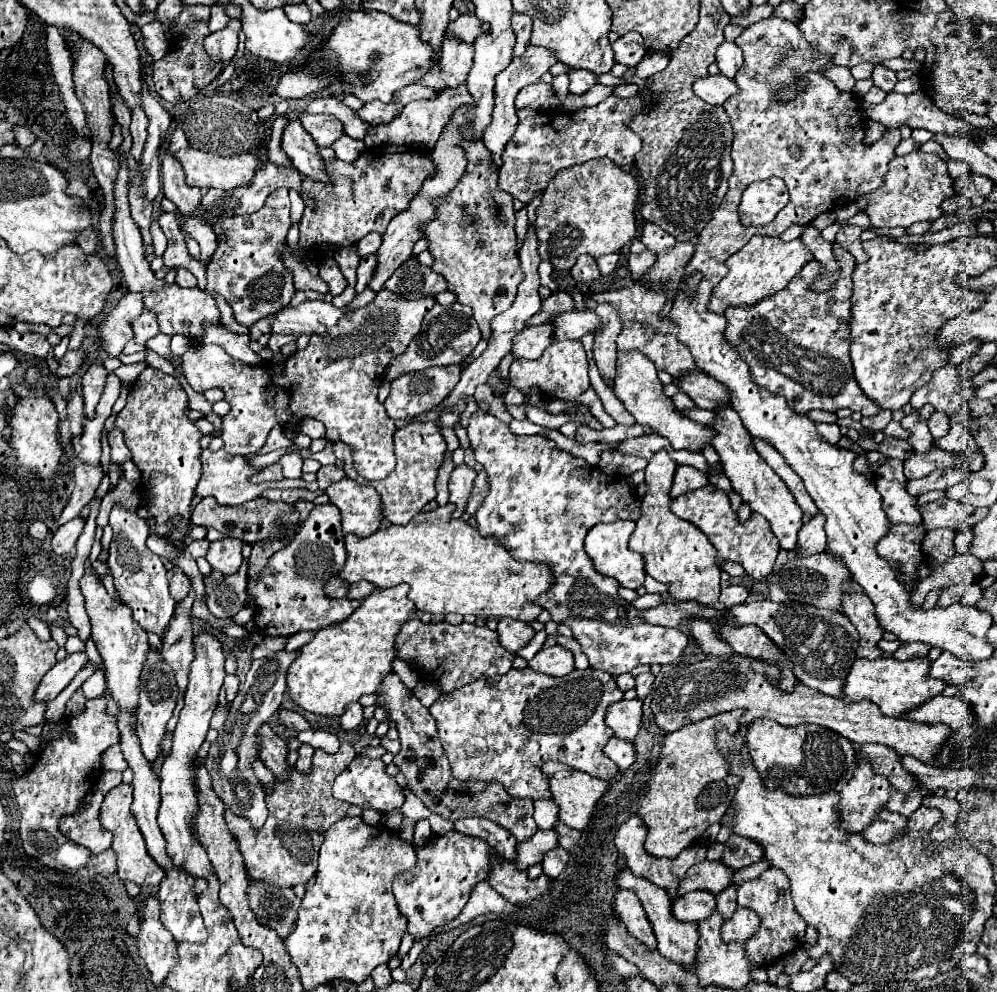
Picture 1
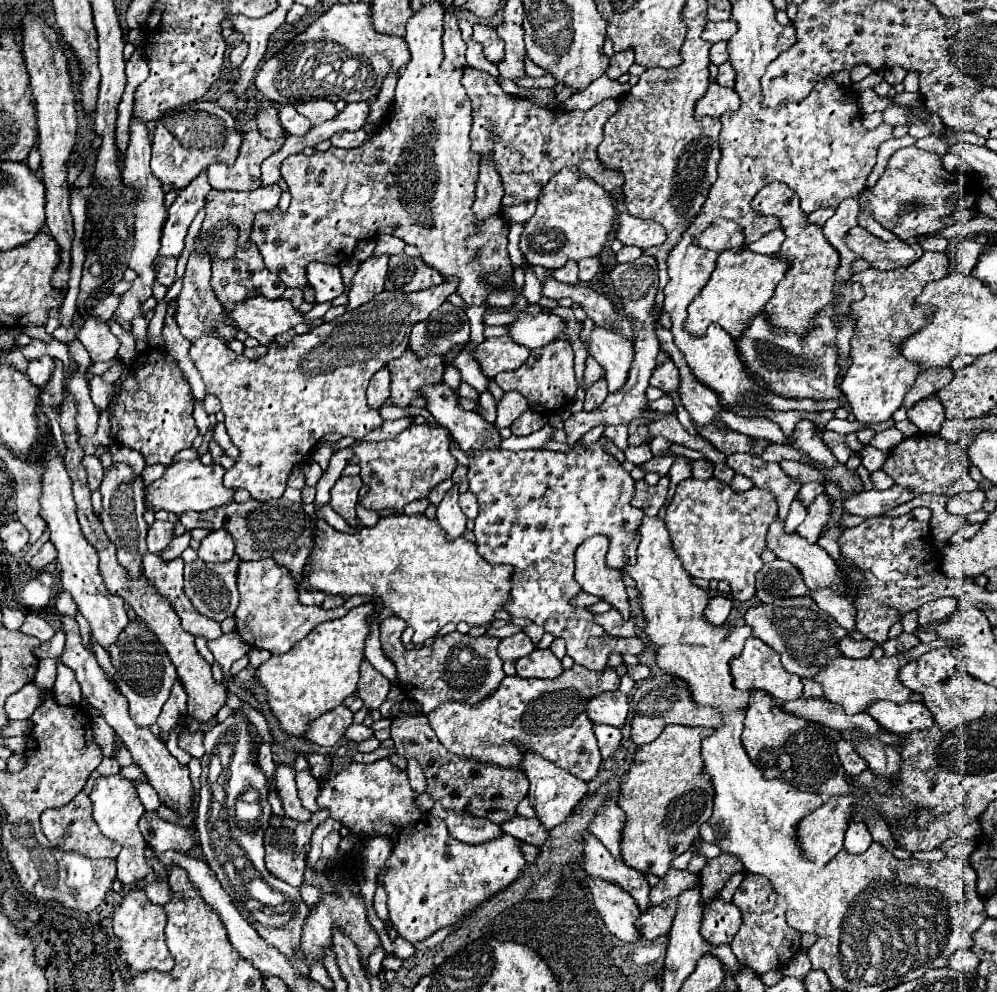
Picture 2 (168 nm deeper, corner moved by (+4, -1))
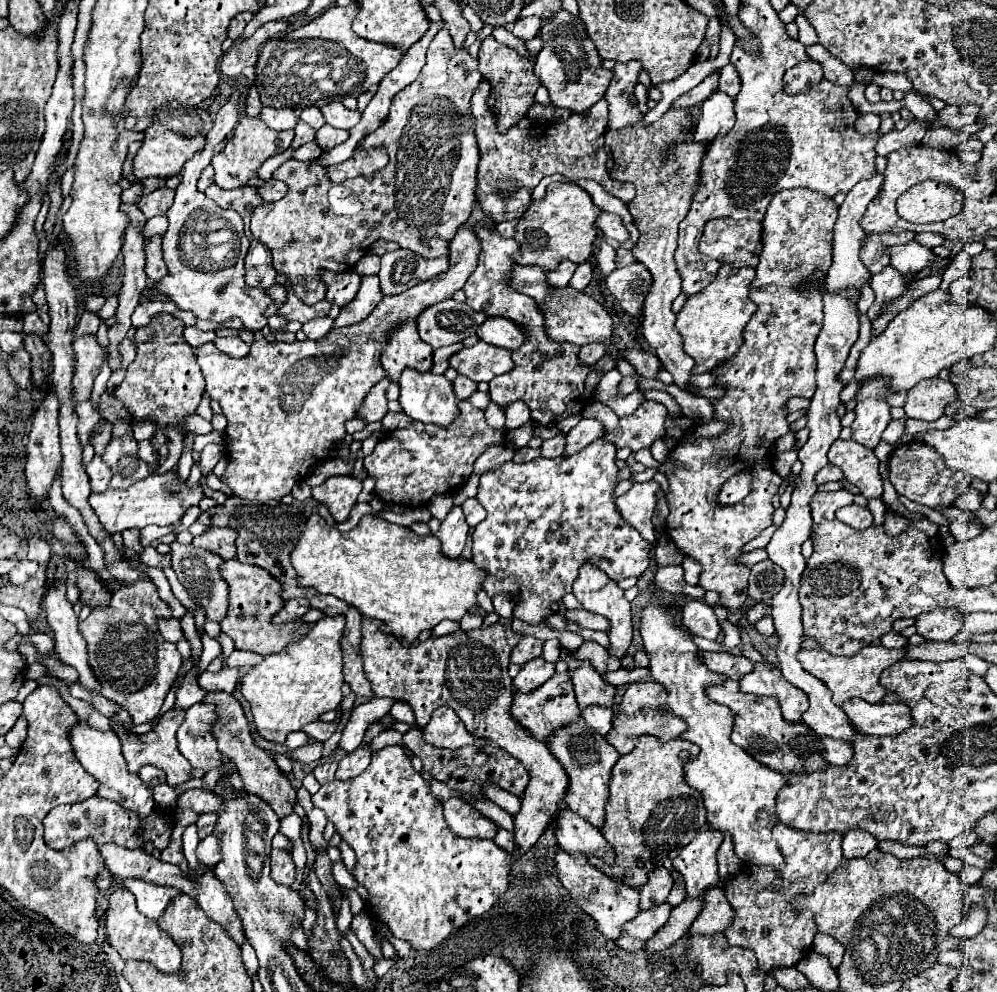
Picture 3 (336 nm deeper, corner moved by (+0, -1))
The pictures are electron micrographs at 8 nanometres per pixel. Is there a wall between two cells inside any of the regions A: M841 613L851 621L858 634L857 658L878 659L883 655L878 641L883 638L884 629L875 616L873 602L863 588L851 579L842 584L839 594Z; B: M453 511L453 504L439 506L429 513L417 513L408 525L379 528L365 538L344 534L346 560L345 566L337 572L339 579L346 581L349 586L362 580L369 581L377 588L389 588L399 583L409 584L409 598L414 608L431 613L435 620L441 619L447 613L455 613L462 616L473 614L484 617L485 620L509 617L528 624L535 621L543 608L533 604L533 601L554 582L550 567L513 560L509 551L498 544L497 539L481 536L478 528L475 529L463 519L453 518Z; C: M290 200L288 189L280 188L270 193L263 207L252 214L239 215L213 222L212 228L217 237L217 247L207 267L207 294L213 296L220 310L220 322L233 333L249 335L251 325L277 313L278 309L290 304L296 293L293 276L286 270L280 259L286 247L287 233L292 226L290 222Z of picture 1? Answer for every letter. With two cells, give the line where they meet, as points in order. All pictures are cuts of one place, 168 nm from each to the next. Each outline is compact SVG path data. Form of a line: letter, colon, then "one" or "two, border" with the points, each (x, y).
A: one
B: one
C: two, border (212, 295), (214, 293), (219, 294), (230, 306), (232, 316), (240, 324), (249, 328)

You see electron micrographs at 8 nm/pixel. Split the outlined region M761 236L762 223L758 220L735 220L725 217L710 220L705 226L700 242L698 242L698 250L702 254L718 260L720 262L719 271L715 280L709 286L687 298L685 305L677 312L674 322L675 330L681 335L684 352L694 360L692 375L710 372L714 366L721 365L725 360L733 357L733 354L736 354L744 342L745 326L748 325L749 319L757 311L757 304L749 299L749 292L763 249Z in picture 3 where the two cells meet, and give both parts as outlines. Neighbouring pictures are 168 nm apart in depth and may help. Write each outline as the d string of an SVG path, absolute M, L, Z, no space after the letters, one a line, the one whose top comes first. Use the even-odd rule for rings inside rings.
M717 218L707 222L700 242L698 242L698 250L702 254L718 260L720 265L728 264L734 269L756 268L763 249L761 236L762 223L758 222L758 220Z
M728 264L720 265L715 280L701 292L689 296L677 312L674 327L681 335L684 352L694 360L692 375L710 372L740 349L744 342L745 326L757 311L757 304L749 299L755 273L756 268L734 269Z

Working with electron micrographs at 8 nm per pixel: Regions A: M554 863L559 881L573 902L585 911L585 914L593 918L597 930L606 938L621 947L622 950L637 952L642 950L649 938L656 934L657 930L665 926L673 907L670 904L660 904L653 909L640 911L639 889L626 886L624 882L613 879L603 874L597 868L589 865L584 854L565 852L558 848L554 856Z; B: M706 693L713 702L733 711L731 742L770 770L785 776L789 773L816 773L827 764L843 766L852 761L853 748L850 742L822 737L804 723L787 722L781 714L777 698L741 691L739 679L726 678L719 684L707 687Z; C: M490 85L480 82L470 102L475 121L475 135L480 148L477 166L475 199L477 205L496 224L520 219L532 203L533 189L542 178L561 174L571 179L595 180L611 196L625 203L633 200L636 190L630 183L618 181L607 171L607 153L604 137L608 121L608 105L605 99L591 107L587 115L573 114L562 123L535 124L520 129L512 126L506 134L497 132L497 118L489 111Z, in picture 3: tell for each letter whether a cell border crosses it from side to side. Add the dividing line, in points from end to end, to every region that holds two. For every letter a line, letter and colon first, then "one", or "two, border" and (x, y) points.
A: two, border (639, 910), (620, 929), (620, 934), (611, 940)
B: two, border (821, 736), (819, 738), (820, 753), (827, 763)
C: one

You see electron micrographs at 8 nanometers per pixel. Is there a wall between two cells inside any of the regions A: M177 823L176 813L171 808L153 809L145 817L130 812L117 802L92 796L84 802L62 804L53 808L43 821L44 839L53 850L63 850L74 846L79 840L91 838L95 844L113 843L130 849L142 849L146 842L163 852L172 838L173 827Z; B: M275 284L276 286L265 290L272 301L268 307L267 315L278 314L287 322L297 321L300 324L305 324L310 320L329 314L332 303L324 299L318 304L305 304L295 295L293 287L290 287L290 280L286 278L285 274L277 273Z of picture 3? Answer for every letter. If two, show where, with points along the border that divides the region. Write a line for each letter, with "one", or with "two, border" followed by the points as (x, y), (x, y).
A: one
B: two, border (276, 285), (282, 285), (286, 294), (285, 300), (276, 310), (276, 313)

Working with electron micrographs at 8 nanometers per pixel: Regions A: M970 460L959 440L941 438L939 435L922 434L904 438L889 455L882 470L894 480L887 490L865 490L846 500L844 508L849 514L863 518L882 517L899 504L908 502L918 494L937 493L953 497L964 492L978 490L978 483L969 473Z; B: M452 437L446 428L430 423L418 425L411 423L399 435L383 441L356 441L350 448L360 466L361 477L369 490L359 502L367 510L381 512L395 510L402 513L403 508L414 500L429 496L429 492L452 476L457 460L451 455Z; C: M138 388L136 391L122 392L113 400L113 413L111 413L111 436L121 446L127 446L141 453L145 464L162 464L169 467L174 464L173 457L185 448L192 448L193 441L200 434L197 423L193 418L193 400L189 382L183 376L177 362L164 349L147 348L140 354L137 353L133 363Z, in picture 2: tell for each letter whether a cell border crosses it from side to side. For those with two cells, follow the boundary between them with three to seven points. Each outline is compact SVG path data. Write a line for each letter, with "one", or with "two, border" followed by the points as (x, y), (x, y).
A: two, border (894, 484), (897, 483), (904, 488), (909, 488), (916, 494)
B: one
C: one

